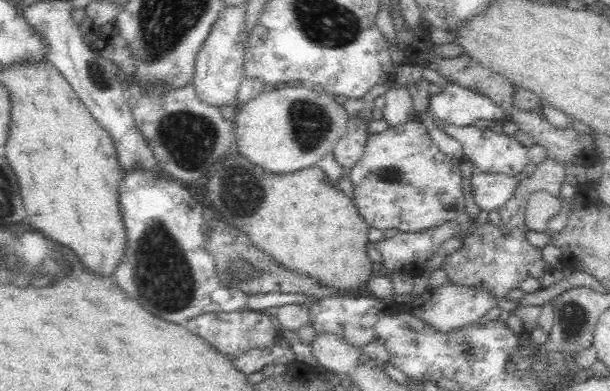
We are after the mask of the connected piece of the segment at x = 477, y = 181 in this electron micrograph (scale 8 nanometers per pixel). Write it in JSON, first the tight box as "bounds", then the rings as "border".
{"bounds":[472,170,518,216],"border":[[[472,170],[474,202],[482,212],[490,212],[492,216],[496,216],[496,210],[500,210],[514,196],[518,184],[518,178],[506,174],[482,174]]]}

